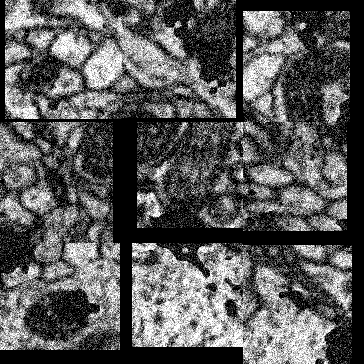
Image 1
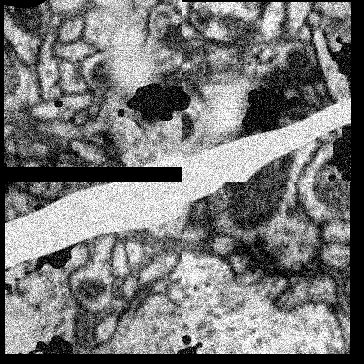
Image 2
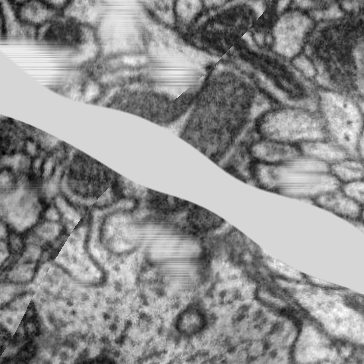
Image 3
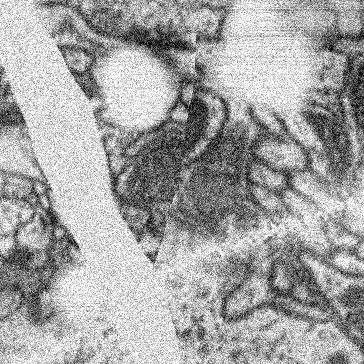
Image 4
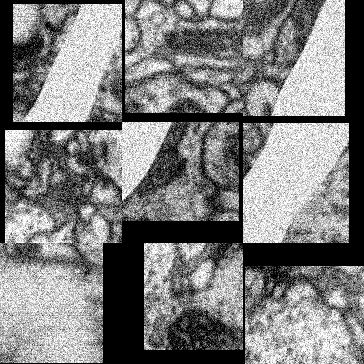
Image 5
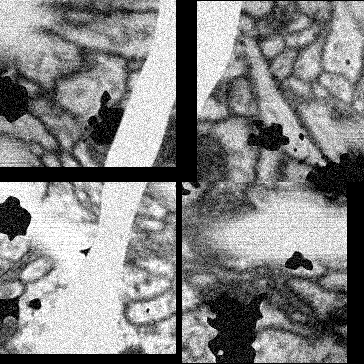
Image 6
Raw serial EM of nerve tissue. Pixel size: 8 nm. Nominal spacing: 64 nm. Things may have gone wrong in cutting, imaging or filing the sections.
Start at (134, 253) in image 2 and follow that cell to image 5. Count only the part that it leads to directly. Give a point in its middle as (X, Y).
(94, 237)

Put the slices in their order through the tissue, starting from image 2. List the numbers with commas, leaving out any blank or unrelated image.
2, 5, 3, 1, 4, 6

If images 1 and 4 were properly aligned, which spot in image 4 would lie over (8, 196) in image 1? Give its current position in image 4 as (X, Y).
(1, 222)

